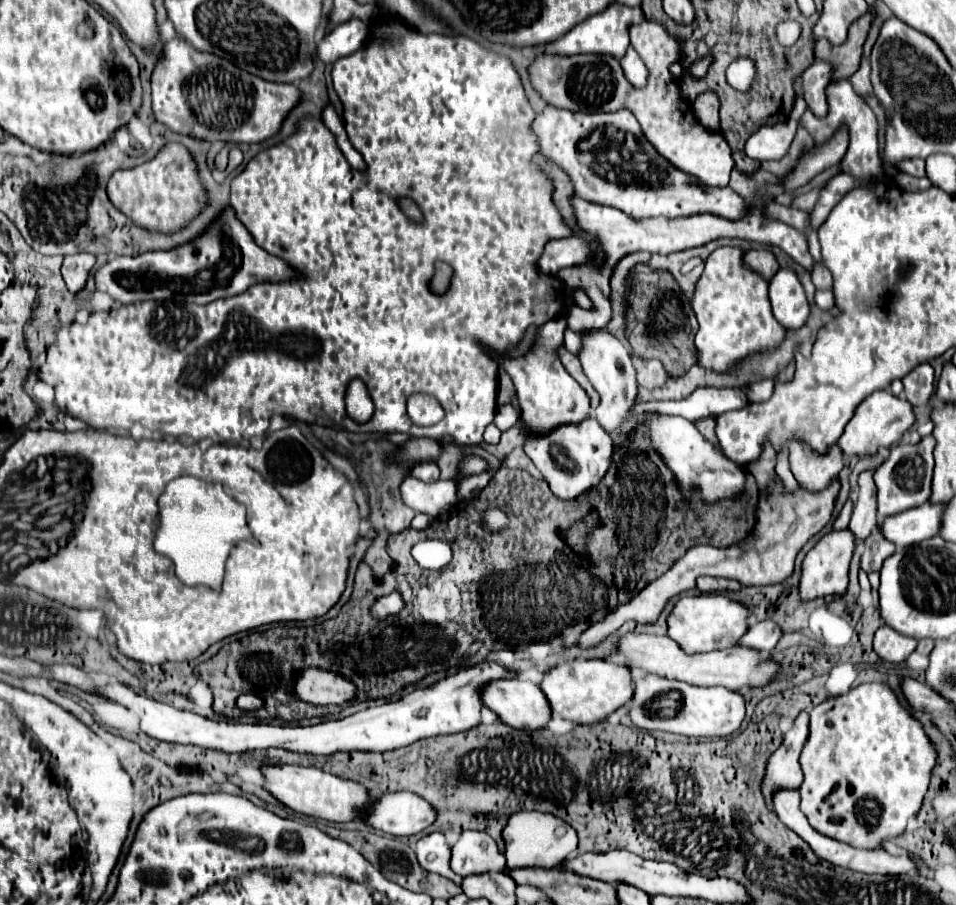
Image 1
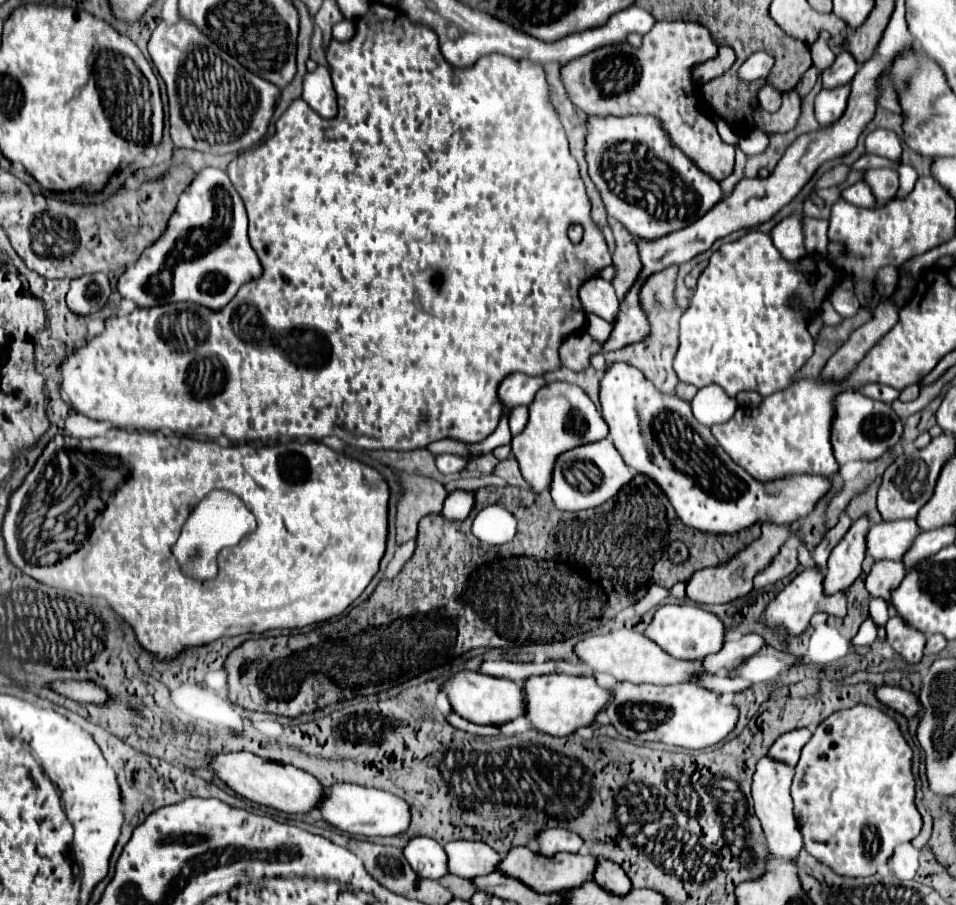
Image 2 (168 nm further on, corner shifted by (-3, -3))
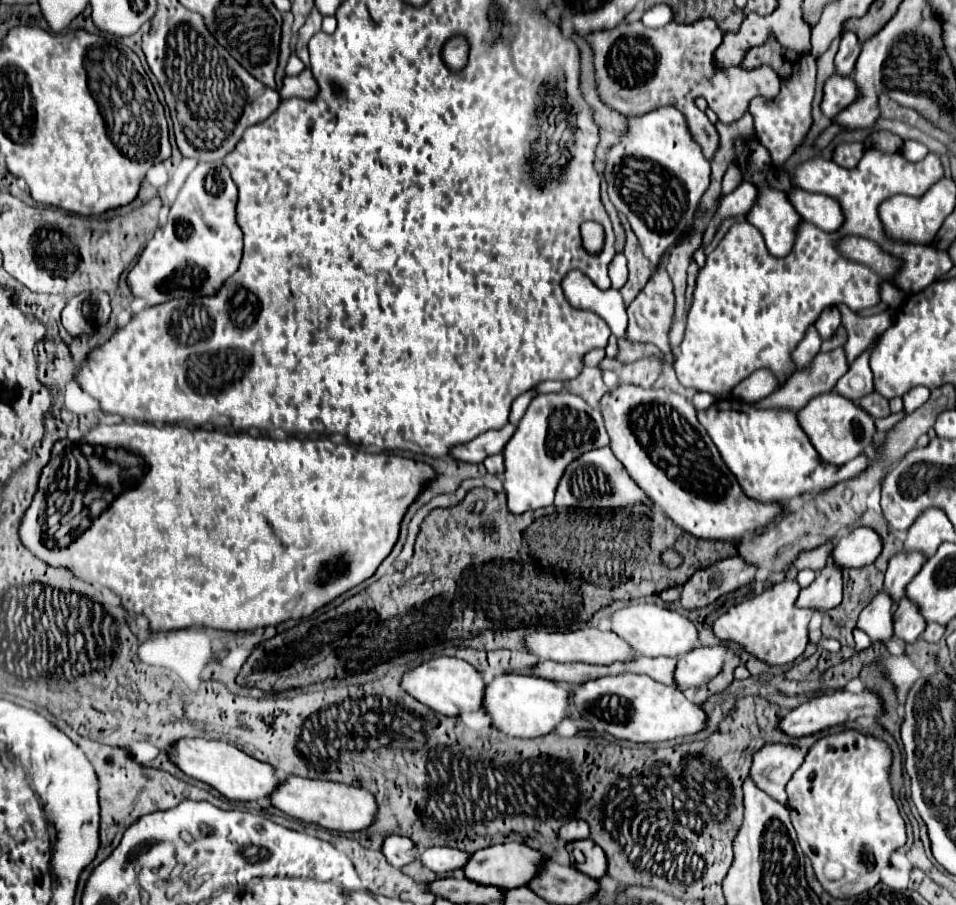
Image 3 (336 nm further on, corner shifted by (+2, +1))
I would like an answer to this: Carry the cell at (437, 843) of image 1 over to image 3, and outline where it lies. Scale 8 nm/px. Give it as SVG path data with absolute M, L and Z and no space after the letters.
M386 836L384 844L382 844L382 852L388 858L388 862L396 868L404 868L408 864L412 864L416 858L412 856L412 850L416 848L416 844L408 838L408 836Z

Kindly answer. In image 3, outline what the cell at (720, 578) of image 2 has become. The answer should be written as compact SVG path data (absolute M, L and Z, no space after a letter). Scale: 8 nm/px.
M736 554L704 570L698 570L682 588L664 590L660 598L664 602L676 602L680 598L680 604L686 610L702 608L712 604L722 594L734 592L750 584L754 580L754 574L756 574L756 564L748 564L740 554Z

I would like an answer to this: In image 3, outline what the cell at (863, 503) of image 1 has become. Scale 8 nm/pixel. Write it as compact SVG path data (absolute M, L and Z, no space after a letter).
M828 560L816 580L804 588L798 596L800 608L816 608L820 612L830 610L842 602L842 568Z

